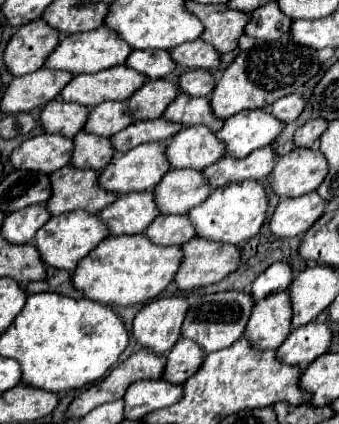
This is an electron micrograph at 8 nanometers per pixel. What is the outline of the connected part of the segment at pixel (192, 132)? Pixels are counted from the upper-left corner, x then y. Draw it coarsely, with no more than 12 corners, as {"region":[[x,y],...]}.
{"region":[[206,126],[180,130],[168,144],[174,168],[204,170],[224,156]]}

